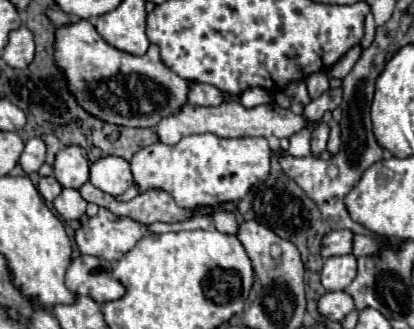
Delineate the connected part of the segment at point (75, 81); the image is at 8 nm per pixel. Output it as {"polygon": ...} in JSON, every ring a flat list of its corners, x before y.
{"polygon":[[79,19,55,31,53,49,55,63,59,63,67,79,67,89,97,119,127,127,155,127,163,117,187,103,189,83,163,65,157,45,151,45,145,55,135,57,111,47,91,21]]}

